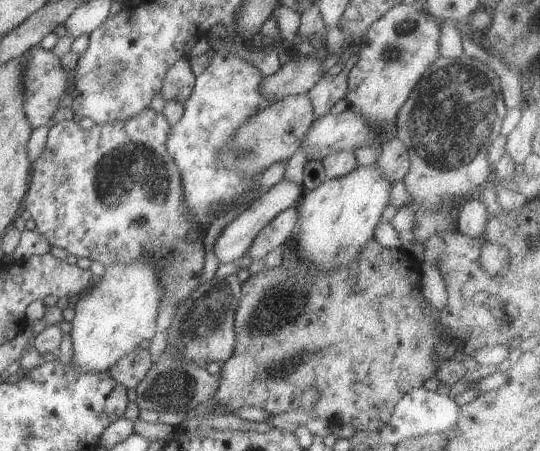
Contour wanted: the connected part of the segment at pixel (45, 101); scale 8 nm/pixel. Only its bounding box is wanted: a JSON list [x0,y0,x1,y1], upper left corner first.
[25,46,71,129]

